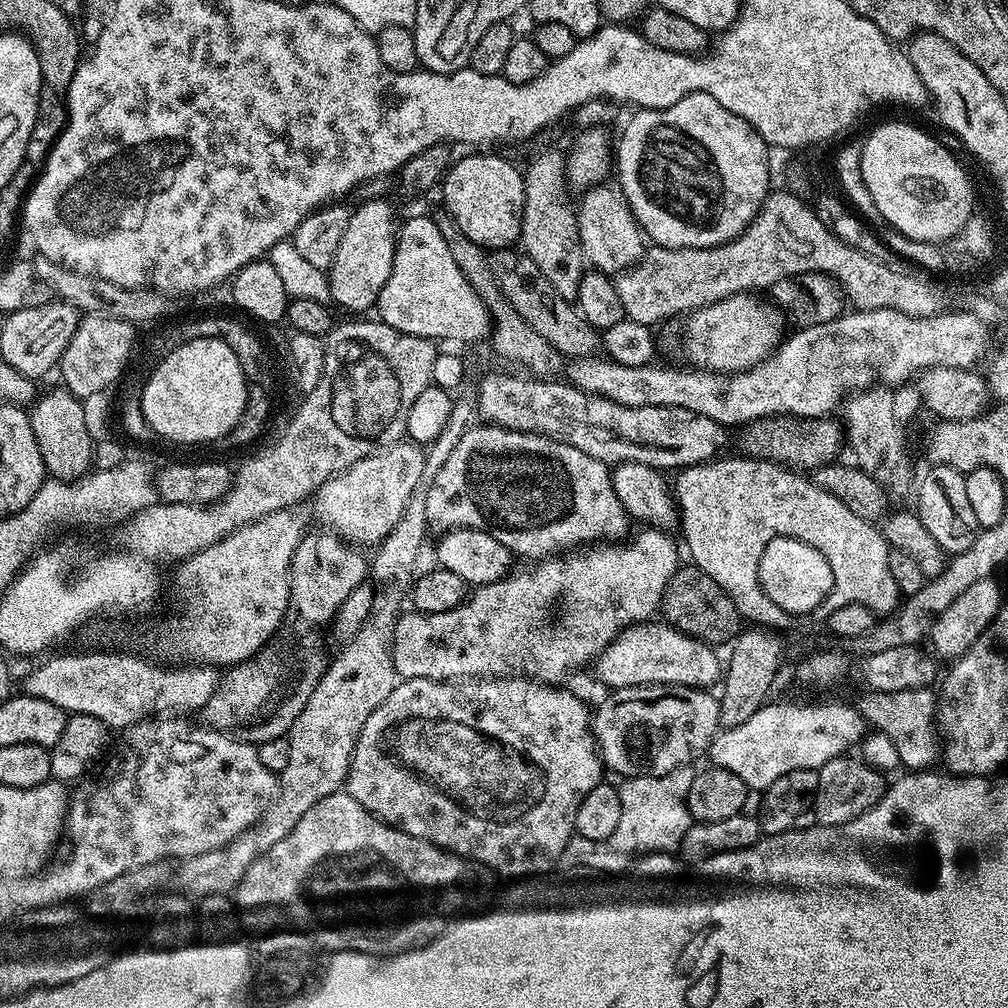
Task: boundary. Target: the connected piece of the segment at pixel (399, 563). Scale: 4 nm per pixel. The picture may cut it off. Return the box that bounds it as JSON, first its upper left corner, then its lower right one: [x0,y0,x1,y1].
[370,399,474,584]

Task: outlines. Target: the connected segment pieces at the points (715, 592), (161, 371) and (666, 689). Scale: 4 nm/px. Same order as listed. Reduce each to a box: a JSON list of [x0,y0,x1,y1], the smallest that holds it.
[[662,566,742,646],[141,338,250,444],[590,684,720,778]]

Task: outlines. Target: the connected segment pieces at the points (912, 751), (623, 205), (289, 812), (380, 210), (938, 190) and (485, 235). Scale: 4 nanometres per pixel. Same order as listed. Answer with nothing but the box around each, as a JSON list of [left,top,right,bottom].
[[858,687,942,770],[575,187,646,274],[174,600,398,898],[327,198,398,314],[858,124,974,242],[442,156,524,250]]

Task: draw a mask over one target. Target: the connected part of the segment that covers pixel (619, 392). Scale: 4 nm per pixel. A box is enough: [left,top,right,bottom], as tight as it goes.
[567,310,989,426]

